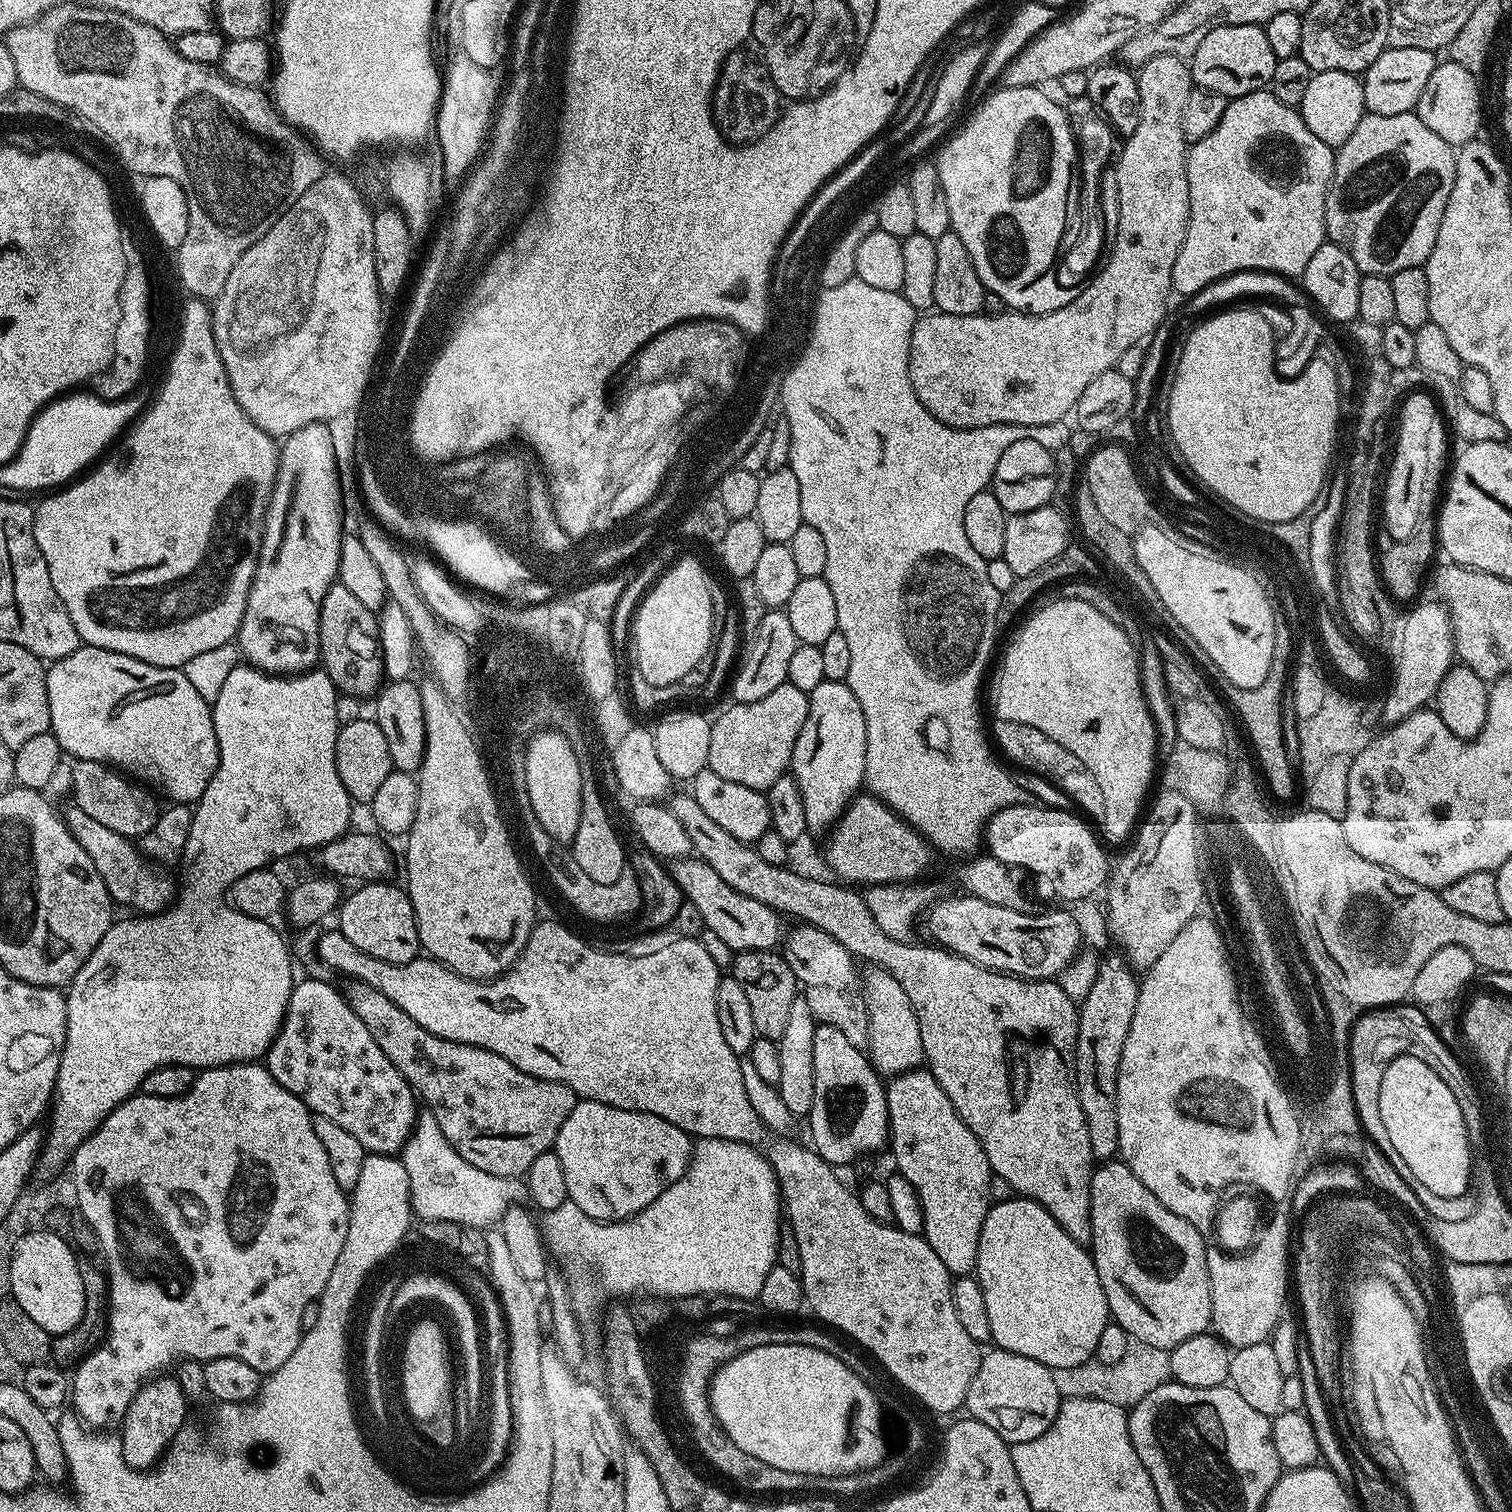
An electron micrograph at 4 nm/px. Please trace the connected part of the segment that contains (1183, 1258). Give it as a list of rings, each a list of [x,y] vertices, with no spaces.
[[[1113,1158],[1101,1163],[1092,1173],[1090,1182],[1090,1251],[1098,1270],[1098,1282],[1106,1294],[1111,1319],[1126,1330],[1129,1336],[1165,1350],[1176,1348],[1186,1338],[1209,1331],[1212,1323],[1210,1306],[1210,1274],[1206,1266],[1209,1245],[1204,1244],[1205,1233],[1199,1232],[1186,1218],[1178,1218],[1130,1170],[1124,1161]]]

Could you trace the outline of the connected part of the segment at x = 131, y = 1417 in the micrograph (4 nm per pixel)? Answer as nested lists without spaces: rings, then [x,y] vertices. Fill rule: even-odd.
[[[175,1375],[156,1376],[136,1388],[134,1398],[128,1404],[124,1419],[118,1428],[120,1445],[125,1462],[131,1468],[147,1470],[156,1467],[169,1445],[181,1435],[180,1427],[188,1416],[190,1401],[185,1396]]]

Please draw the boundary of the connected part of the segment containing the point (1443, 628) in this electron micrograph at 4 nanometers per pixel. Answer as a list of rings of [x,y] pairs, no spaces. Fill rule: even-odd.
[[[1417,603],[1409,607],[1408,616],[1396,624],[1395,637],[1386,641],[1387,651],[1395,654],[1396,660],[1400,660],[1400,676],[1390,676],[1390,687],[1387,690],[1392,693],[1392,700],[1385,696],[1382,700],[1382,720],[1385,725],[1397,724],[1402,718],[1421,711],[1427,705],[1424,703],[1427,700],[1429,703],[1435,697],[1442,678],[1453,667],[1452,620],[1443,603],[1435,603]]]

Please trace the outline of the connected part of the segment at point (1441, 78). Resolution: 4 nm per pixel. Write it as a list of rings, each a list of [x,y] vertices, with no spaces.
[[[1450,59],[1437,63],[1434,74],[1430,74],[1430,82],[1426,82],[1426,90],[1422,90],[1422,98],[1418,98],[1414,111],[1418,118],[1422,118],[1422,122],[1426,122],[1429,130],[1434,130],[1434,134],[1442,138],[1442,142],[1459,146],[1481,135],[1480,88],[1476,80],[1473,72]]]

